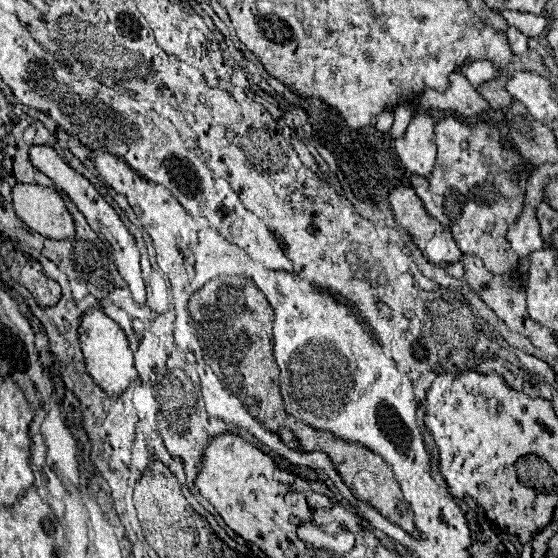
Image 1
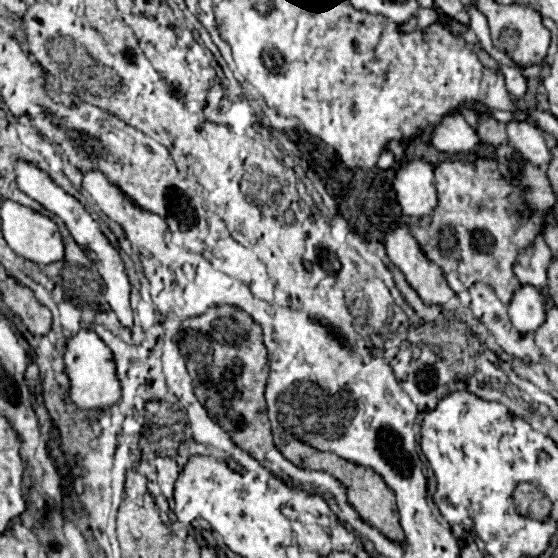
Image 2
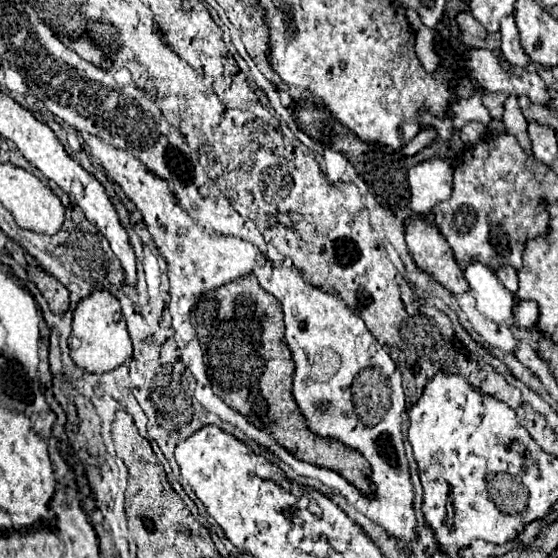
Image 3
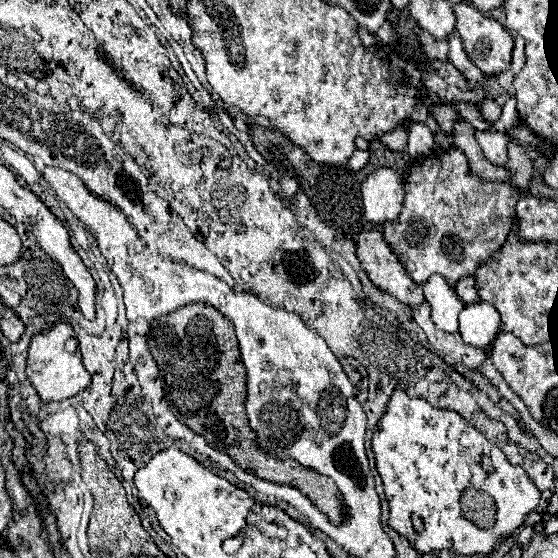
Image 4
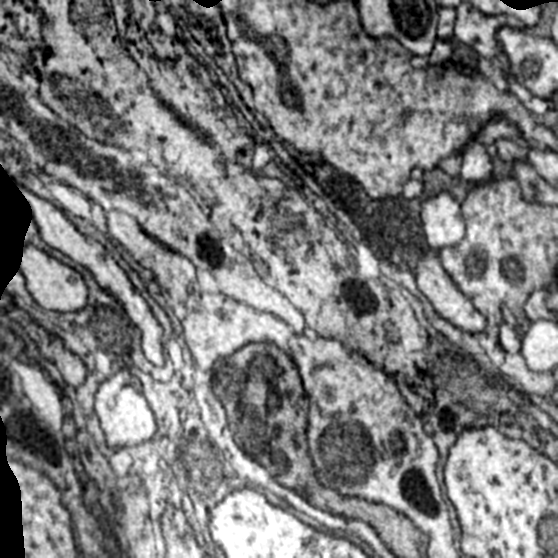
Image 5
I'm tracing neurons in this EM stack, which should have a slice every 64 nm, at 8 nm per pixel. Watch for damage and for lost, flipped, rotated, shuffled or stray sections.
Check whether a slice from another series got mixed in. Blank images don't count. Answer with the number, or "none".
none

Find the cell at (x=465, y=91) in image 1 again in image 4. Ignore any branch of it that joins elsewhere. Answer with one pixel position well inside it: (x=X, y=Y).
(x=421, y=143)

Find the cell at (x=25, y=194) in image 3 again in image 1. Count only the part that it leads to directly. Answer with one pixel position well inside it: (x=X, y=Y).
(x=44, y=211)

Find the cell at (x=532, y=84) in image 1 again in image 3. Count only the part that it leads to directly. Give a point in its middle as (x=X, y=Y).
(x=545, y=148)

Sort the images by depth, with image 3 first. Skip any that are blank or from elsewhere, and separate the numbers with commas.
3, 4, 5, 2, 1

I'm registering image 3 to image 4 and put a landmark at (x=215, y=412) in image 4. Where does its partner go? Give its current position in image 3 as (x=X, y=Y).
(x=256, y=395)

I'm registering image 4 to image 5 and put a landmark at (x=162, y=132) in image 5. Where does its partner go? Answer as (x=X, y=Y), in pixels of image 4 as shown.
(x=109, y=94)

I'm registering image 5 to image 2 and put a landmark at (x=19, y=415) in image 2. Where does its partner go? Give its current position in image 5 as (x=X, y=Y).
(x=59, y=467)

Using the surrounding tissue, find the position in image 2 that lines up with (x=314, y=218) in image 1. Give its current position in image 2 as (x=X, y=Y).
(x=310, y=257)

